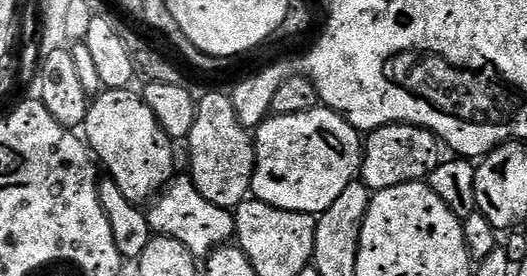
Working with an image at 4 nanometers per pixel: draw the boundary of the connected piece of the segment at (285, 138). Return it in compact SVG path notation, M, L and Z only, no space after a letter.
M314 109L312 111L304 111L303 113L295 113L294 115L273 115L272 117L266 118L265 122L262 123L260 127L256 128L255 146L256 162L253 164L252 198L256 200L256 202L266 203L271 209L278 211L298 211L300 215L310 217L320 216L321 212L326 211L331 205L335 205L339 193L343 193L343 189L347 189L347 185L354 182L363 158L362 136L354 131L353 126L345 122L340 115L328 109Z

